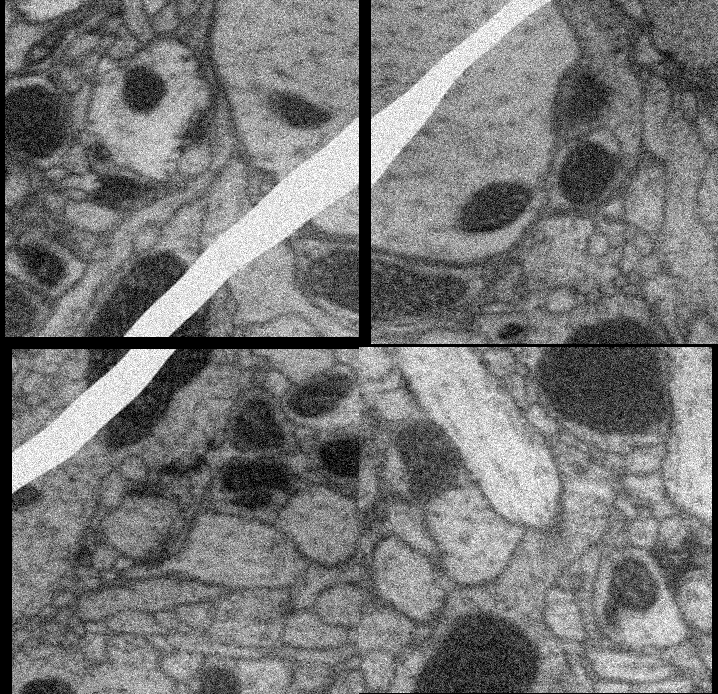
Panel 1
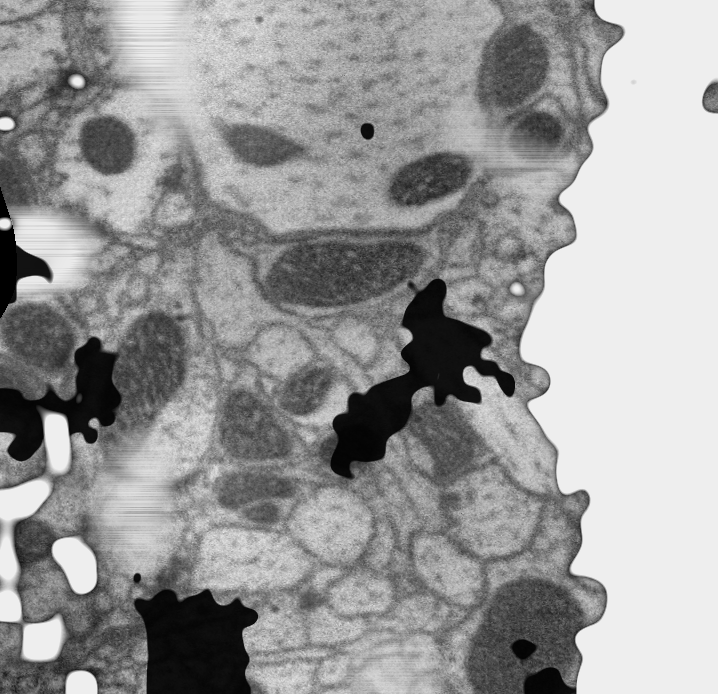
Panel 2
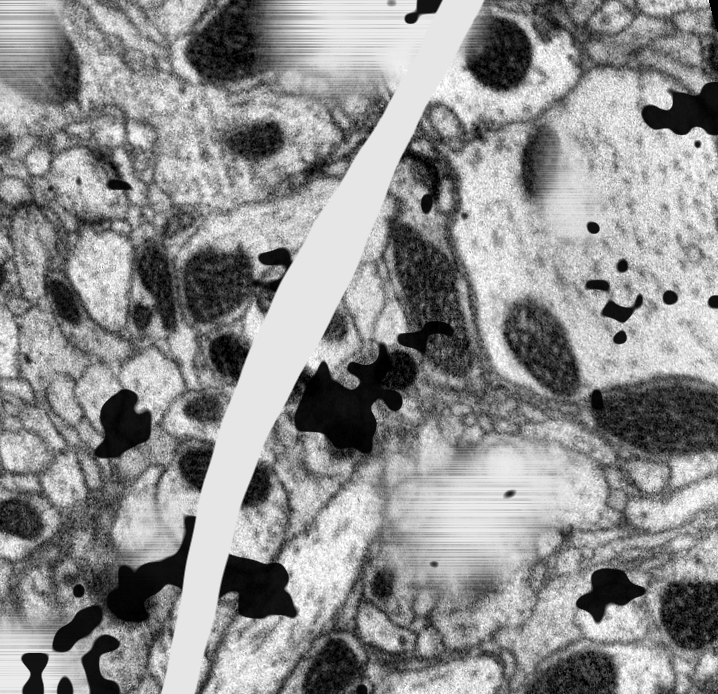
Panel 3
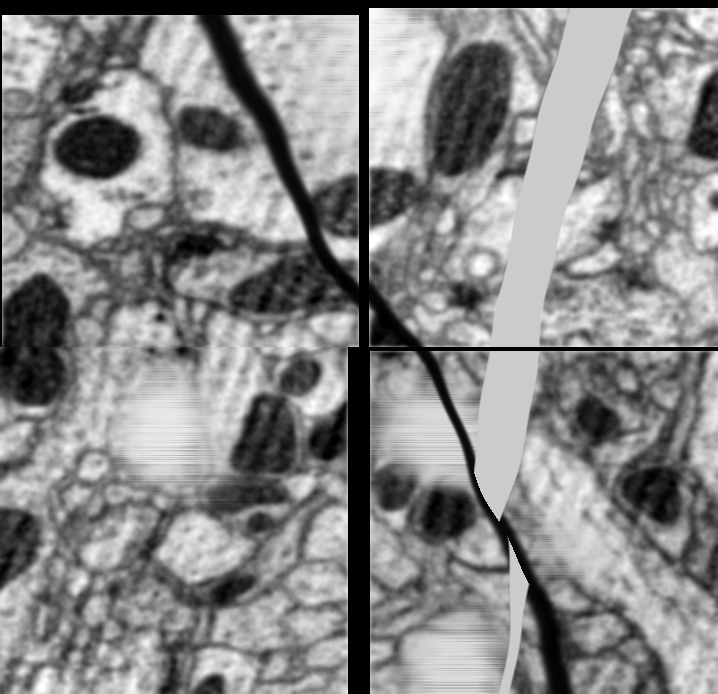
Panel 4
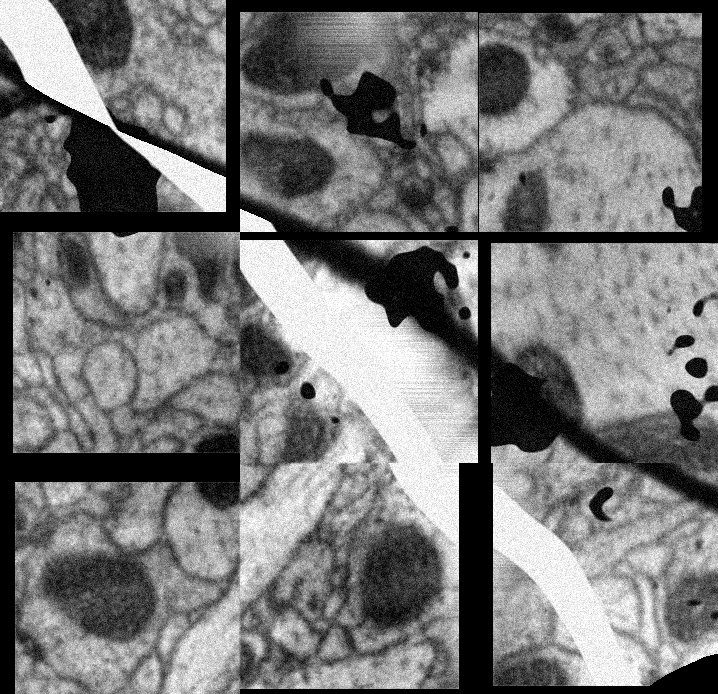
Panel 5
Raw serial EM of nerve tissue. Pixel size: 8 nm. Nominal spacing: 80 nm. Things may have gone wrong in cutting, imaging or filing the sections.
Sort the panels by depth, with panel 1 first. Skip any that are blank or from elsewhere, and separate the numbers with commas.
1, 2, 5, 3, 4

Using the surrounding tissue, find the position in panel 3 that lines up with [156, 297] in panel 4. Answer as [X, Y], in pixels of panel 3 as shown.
[337, 134]

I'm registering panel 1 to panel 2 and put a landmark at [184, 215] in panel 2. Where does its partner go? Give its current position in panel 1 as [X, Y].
[202, 167]

